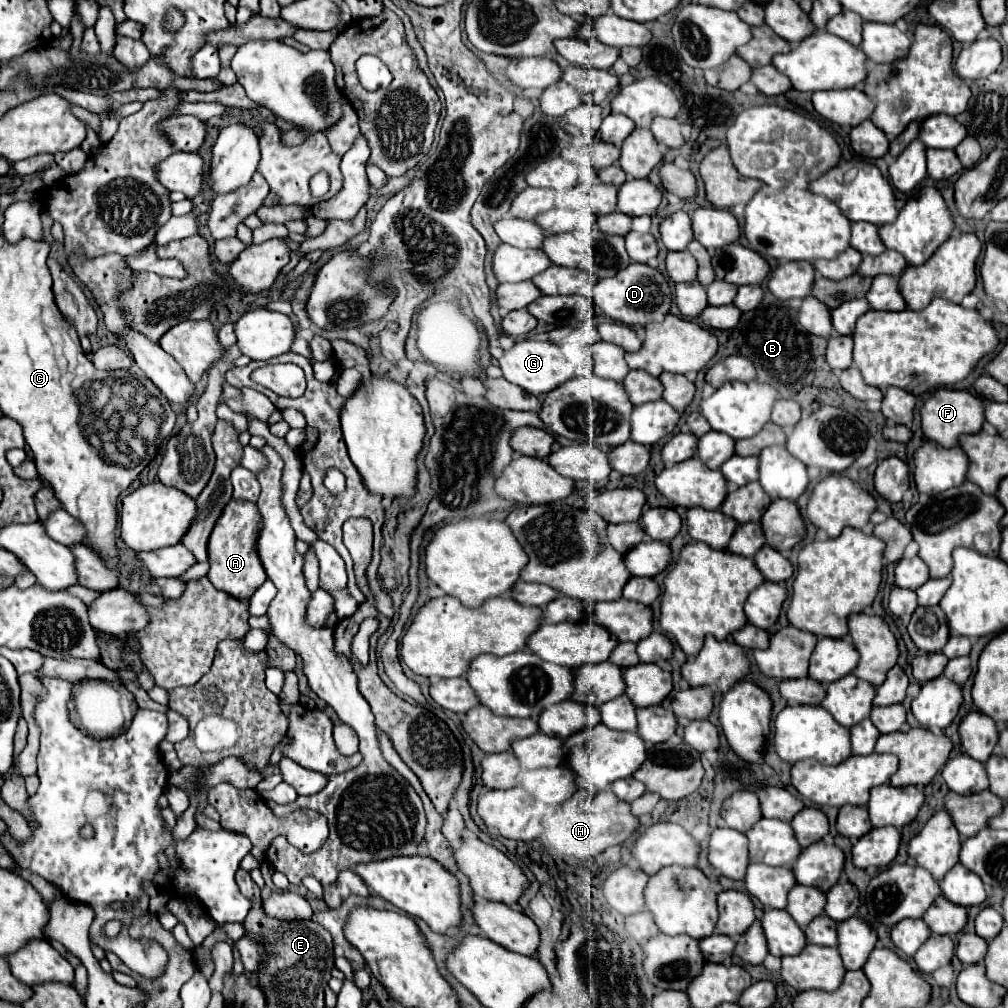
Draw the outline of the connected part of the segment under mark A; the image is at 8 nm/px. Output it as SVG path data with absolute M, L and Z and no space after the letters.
M231 499L229 505L223 509L223 515L215 523L207 545L209 565L211 565L207 577L215 589L225 591L227 595L235 595L235 599L249 599L255 593L255 589L265 583L267 575L257 557L255 541L253 541L257 539L259 527L261 527L261 515L255 503Z

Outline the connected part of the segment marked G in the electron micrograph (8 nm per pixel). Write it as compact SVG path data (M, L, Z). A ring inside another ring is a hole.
M533 339L517 341L513 349L503 353L503 357L499 359L499 367L507 381L519 385L523 391L531 395L543 395L573 377L573 369L567 365L559 347L549 341L533 341Z

